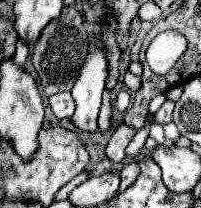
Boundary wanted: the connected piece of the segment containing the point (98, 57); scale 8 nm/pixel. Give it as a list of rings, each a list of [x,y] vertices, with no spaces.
[[[90,36],[90,40],[92,40],[90,54],[88,54],[86,64],[82,66],[80,76],[72,88],[76,112],[72,114],[70,122],[74,124],[74,128],[78,128],[82,132],[94,132],[98,128],[96,120],[98,120],[98,112],[102,106],[102,94],[106,88],[106,78],[108,78],[104,52],[96,48],[94,36]]]

